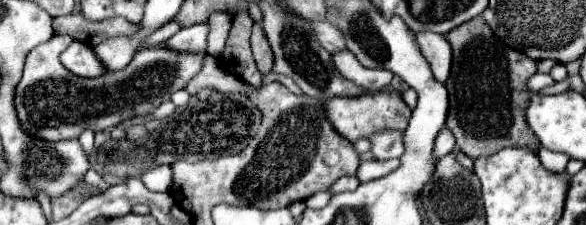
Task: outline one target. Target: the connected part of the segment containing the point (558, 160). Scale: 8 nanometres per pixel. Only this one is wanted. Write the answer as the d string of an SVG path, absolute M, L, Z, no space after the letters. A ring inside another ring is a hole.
M540 149L540 161L544 163L544 167L548 171L564 171L566 169L566 163L570 161L570 157L566 153L556 153L556 151L550 151L550 149Z

